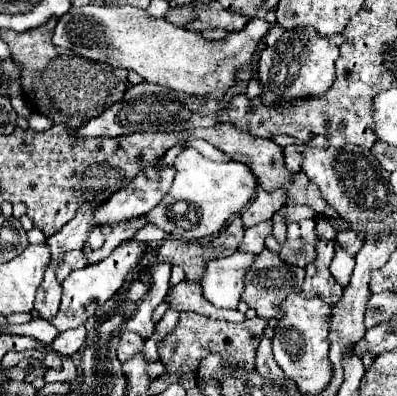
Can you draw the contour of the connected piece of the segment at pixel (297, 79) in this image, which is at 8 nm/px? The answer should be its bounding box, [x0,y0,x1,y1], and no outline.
[257,26,347,104]

